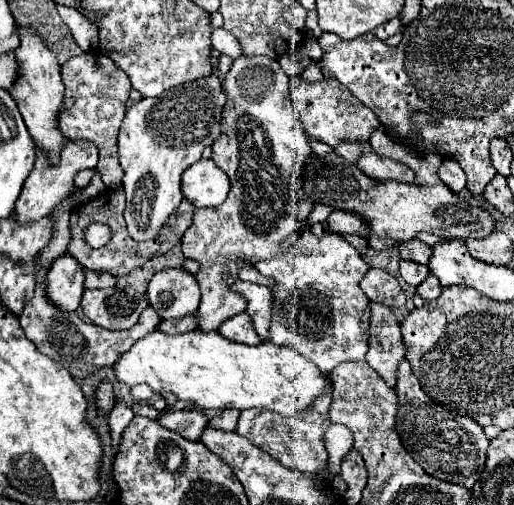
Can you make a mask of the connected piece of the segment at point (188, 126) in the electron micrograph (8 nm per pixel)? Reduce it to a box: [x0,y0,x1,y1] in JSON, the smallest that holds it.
[117,68,225,242]

